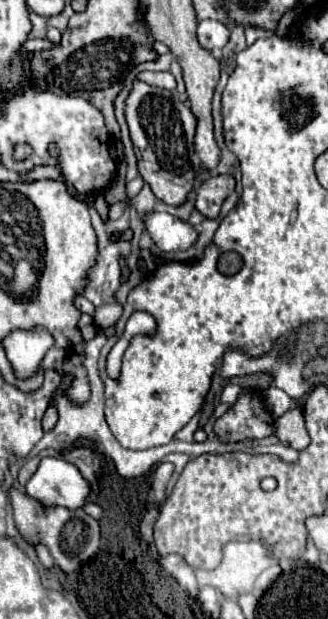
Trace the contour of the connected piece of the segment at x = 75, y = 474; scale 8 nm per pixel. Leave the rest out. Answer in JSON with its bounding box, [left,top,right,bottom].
[26,457,90,509]

